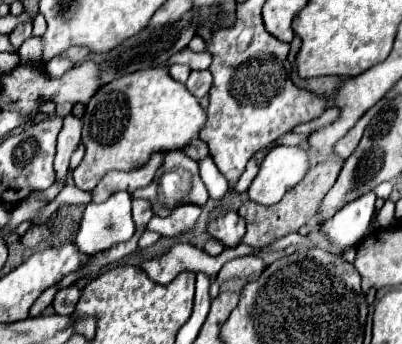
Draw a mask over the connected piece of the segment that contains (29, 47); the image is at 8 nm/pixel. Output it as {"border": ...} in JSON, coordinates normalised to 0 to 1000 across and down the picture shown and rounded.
{"border":[[[70,110],[50,145],[50,174],[55,180],[104,180],[104,110]]]}

